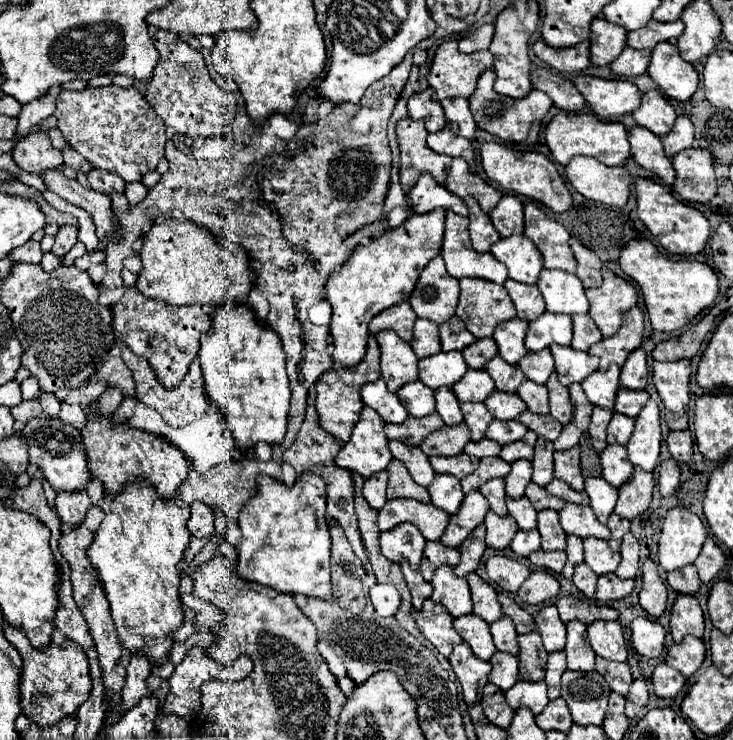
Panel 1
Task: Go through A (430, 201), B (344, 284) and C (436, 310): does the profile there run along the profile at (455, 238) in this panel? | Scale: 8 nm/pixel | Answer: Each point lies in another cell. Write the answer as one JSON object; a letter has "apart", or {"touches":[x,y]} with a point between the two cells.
{"A":{"touches":[457,213]},"B":{"touches":[443,232]},"C":{"touches":[446,269]}}

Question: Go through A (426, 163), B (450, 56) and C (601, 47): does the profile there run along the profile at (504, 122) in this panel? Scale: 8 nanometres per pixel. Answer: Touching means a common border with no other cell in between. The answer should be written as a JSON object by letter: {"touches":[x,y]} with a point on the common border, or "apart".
{"A":"apart","B":{"touches":[477,80]},"C":"apart"}

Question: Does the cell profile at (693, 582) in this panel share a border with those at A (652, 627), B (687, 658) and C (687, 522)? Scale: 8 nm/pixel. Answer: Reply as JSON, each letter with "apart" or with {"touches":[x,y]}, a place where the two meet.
{"A":"apart","B":"apart","C":{"touches":[680,567]}}

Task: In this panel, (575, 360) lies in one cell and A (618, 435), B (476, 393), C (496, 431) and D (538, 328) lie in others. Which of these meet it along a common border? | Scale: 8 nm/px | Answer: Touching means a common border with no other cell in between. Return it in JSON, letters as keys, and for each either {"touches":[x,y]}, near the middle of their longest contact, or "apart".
{"A":"apart","B":"apart","C":"apart","D":{"touches":[559,344]}}

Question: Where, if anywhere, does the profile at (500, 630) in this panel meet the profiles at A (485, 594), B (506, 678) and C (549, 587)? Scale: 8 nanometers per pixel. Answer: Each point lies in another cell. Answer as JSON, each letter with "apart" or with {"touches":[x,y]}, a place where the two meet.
{"A":{"touches":[495,620]},"B":{"touches":[507,652]},"C":"apart"}

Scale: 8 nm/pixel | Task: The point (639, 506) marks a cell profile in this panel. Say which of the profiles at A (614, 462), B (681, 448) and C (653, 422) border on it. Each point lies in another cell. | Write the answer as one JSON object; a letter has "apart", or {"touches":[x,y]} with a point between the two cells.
{"A":{"touches":[627,478]},"B":"apart","C":{"touches":[643,469]}}

